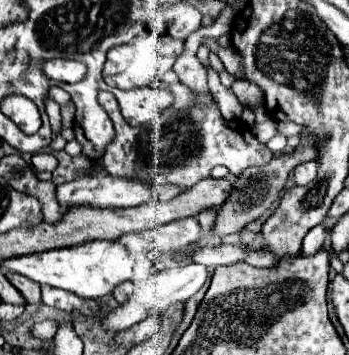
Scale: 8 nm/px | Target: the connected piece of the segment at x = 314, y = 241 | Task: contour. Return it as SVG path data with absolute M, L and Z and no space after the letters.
M324 224L312 228L312 230L306 234L306 238L304 238L304 244L302 244L302 256L312 256L312 254L316 254L316 252L324 246L328 232L330 232L330 230L328 230Z

